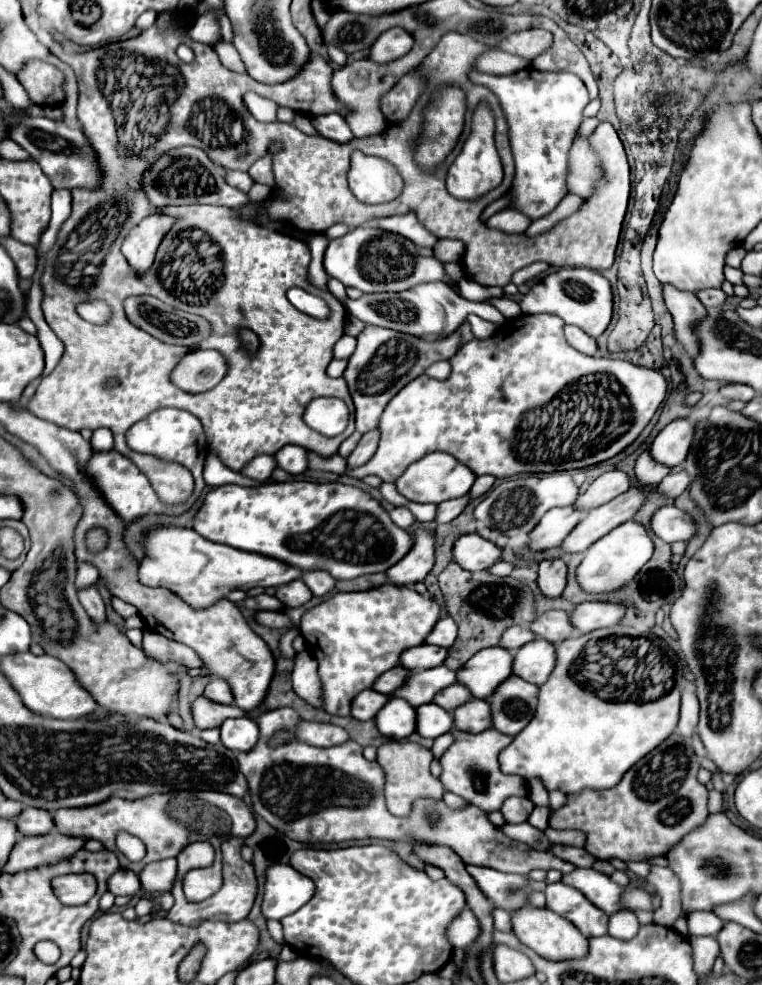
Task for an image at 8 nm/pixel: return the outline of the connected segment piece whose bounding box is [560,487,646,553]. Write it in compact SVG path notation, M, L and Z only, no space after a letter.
M630 487L626 493L618 495L616 499L596 509L590 509L562 541L560 549L566 553L584 553L594 541L610 533L614 527L630 521L644 503L644 499L646 495L640 487Z

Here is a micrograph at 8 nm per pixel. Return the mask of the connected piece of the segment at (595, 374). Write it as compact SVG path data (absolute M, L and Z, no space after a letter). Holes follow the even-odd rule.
M550 313L520 315L508 321L488 339L472 339L452 357L452 373L448 379L436 381L424 373L390 399L380 417L382 437L378 451L368 463L360 467L348 467L346 459L338 453L332 457L322 457L314 451L308 451L308 469L330 473L334 473L334 469L350 469L348 475L356 479L378 475L382 481L394 483L414 461L420 461L432 451L444 451L468 465L476 475L494 475L504 479L518 473L584 469L618 455L636 441L664 401L666 379L662 373L648 367L640 367L622 359L588 357L576 351L564 337L564 325L566 323L560 317ZM560 395L562 415L542 415L540 411L548 403L558 401Z

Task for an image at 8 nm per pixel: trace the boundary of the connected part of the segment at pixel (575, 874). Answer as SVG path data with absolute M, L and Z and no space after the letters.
M574 869L562 877L562 883L584 893L588 901L606 913L620 909L620 893L624 889L620 885L614 885L604 873L598 873L594 869Z

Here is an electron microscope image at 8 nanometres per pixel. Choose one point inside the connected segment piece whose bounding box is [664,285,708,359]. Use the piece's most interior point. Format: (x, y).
(686, 309)

